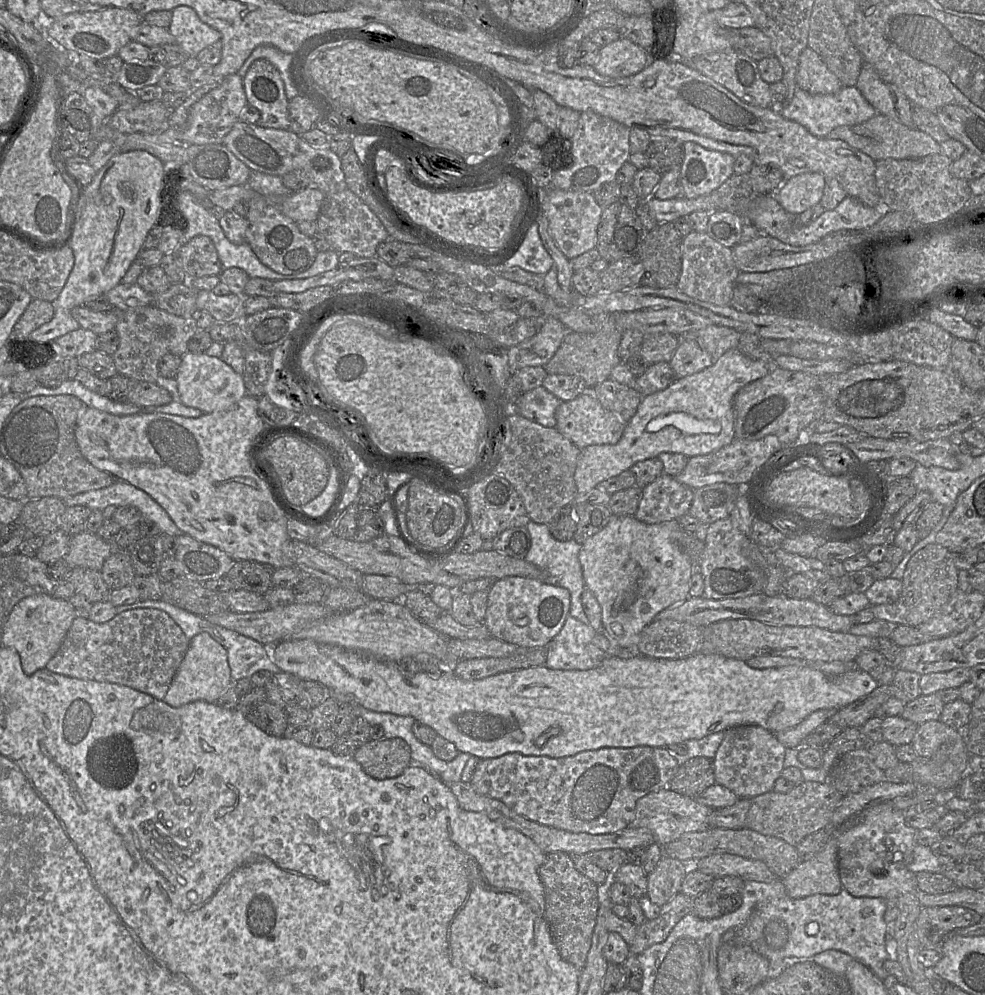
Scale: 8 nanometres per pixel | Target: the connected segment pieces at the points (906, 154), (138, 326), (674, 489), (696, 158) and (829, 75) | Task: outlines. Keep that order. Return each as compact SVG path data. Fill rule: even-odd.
M879 113L869 120L856 125L836 127L827 135L827 138L843 140L875 161L884 159L916 159L940 153L940 144L927 133L915 127L905 126Z
M153 305L119 312L115 330L119 345L112 355L117 374L138 382L156 383L160 376L158 363L166 354L183 356L188 351L188 342L198 331L193 317L184 318L167 313Z
M662 473L642 488L642 497L634 517L646 524L676 520L688 513L694 490Z
M696 142L683 143L682 195L693 199L710 195L733 174L735 156L706 149Z
M806 47L799 56L796 83L799 88L811 94L832 94L842 88L836 75L809 47Z

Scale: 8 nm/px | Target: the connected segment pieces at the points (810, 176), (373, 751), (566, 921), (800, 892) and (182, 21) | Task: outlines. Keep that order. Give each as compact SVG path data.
M809 172L791 177L774 195L788 213L797 216L821 201L824 187L825 176Z
M399 737L370 740L358 746L353 758L378 780L399 776L412 765L410 747Z
M553 852L538 870L545 895L545 921L550 936L563 960L581 970L591 947L591 939L596 924L597 914L603 889L585 875L581 874L567 853Z
M832 829L832 835L821 851L810 860L800 862L782 883L787 895L794 899L839 894L843 886L838 871L837 829Z
M180 5L171 12L168 29L190 57L196 57L202 49L221 39L221 33L202 22L193 8Z

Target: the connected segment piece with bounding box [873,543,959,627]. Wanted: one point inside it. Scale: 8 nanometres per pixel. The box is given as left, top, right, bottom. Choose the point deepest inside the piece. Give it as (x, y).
(930, 578)

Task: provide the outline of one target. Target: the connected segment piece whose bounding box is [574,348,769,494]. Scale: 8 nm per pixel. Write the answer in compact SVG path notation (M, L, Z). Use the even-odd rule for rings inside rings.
M738 348L726 351L711 366L675 380L664 390L642 396L634 416L626 424L621 439L615 444L589 445L580 449L574 473L578 494L585 494L602 481L615 477L630 469L635 463L658 457L660 453L680 453L686 457L714 452L735 438L732 401L735 394L747 384L769 373L769 361L751 359Z

